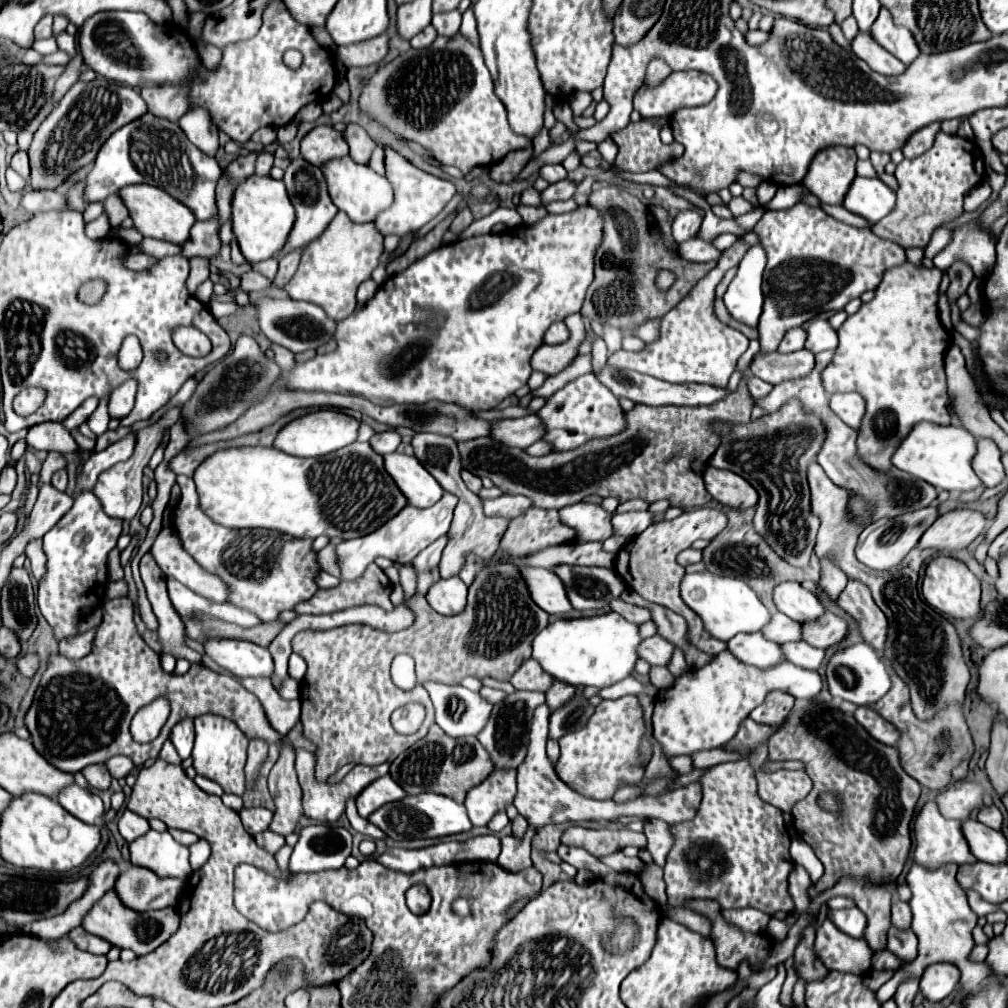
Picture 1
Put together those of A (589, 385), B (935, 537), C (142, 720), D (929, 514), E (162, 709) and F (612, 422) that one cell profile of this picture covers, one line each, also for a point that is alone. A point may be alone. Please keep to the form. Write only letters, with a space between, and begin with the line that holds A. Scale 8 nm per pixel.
A F
B
C E
D

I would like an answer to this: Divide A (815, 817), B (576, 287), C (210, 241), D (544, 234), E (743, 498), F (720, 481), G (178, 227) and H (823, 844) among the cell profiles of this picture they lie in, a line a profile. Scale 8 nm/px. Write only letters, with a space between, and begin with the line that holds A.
A H
B D
C
E F
G

